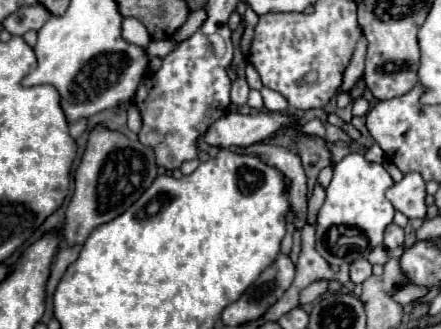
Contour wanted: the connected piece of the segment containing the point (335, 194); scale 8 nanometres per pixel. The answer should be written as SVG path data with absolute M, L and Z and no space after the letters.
M347 154L341 162L335 164L333 180L327 186L325 202L323 202L323 206L319 208L319 214L317 214L317 252L327 262L331 262L331 252L329 252L331 246L327 244L327 234L329 234L331 226L335 226L339 230L339 242L341 244L353 244L357 250L373 250L375 246L383 244L383 230L385 230L387 224L393 222L393 214L395 214L393 204L385 198L385 190L391 188L391 186L393 186L393 180L387 174L387 170L381 164L367 162L361 154Z

